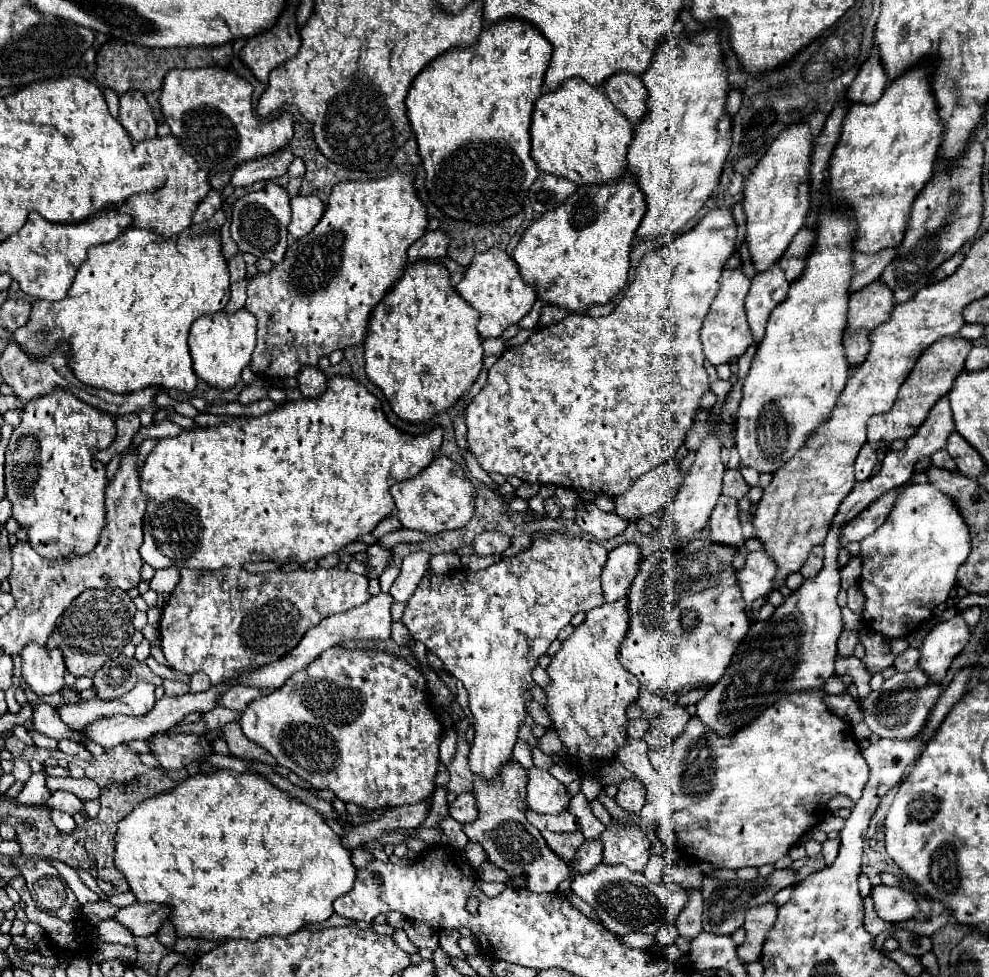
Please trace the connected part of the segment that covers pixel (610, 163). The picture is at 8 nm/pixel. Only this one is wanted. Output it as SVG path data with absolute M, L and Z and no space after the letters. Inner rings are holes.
M567 79L553 93L537 99L531 119L531 155L541 171L565 177L575 185L603 185L627 171L627 149L633 125L613 107L605 91L583 79Z

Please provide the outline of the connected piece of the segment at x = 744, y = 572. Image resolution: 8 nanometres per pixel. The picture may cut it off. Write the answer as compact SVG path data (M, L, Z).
M763 551L747 553L743 569L737 573L737 581L743 593L745 603L751 607L751 603L759 597L765 597L771 593L771 583L777 573L777 565L773 565L771 557Z

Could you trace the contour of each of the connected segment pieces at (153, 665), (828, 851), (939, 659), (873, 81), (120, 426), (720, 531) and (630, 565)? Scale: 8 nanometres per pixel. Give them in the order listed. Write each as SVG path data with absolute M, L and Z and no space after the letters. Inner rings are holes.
M149 656L145 662L148 667L151 668L151 670L162 679L189 683L189 677L187 674L175 671L174 669L168 668L166 666L159 665L152 656Z
M827 839L823 843L823 859L827 865L831 865L835 859L837 859L837 853L839 853L839 839Z
M955 615L951 621L933 627L925 637L919 653L919 667L933 681L941 683L947 675L951 661L963 651L969 641L969 627L963 621L963 615Z
M871 55L863 63L863 67L857 73L855 81L851 83L851 87L847 89L847 101L849 103L865 103L865 105L875 103L883 95L887 85L889 85L887 75L879 61L879 55Z
M133 413L133 415L117 417L117 419L115 419L115 427L117 427L117 437L115 437L115 441L113 441L107 449L103 449L103 451L99 451L99 453L95 455L95 459L101 461L103 465L107 465L113 455L123 453L123 451L131 445L135 433L137 433L139 427L141 427L141 421L139 421L139 417Z
M721 495L711 515L711 541L747 553L737 513L739 513L737 501Z
M633 543L619 545L609 553L609 559L603 569L603 597L605 603L613 603L617 599L623 599L629 591L629 585L633 583L637 571L639 571L641 551Z

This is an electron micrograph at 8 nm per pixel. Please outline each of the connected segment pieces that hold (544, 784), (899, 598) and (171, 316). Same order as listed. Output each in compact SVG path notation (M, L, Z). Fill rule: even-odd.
M525 769L527 771L527 805L539 813L561 813L567 809L571 795L549 771Z
M931 485L905 487L899 493L887 521L873 535L861 541L863 573L859 579L859 587L865 595L865 607L863 607L865 623L889 639L897 639L913 631L919 623L933 617L933 611L937 605L947 601L949 591L957 585L957 579L955 579L957 569L967 559L969 551L971 551L969 529L963 517L959 515L957 505L937 487L931 487Z
M129 229L129 231L123 231L115 241L105 243L105 245L97 245L89 251L87 261L83 261L81 269L75 275L73 285L71 285L71 289L63 301L57 301L57 303L43 301L43 299L33 301L29 321L13 333L13 339L29 357L35 357L35 359L45 359L51 355L51 351L55 351L59 347L59 343L67 343L71 347L69 349L69 363L67 363L69 369L75 373L75 377L81 383L95 387L95 389L105 389L109 393L119 393L119 395L141 391L145 387L177 389L177 391L191 393L197 385L197 375L193 371L193 365L191 365L193 361L191 361L191 353L187 347L187 335L189 335L191 323L203 315L211 315L211 313L221 311L227 305L227 301L229 301L229 269L227 269L223 255L221 255L221 239L217 237L217 233L205 233L201 237L191 237L189 233L181 233L173 241L165 241L165 239L157 239L147 229Z

